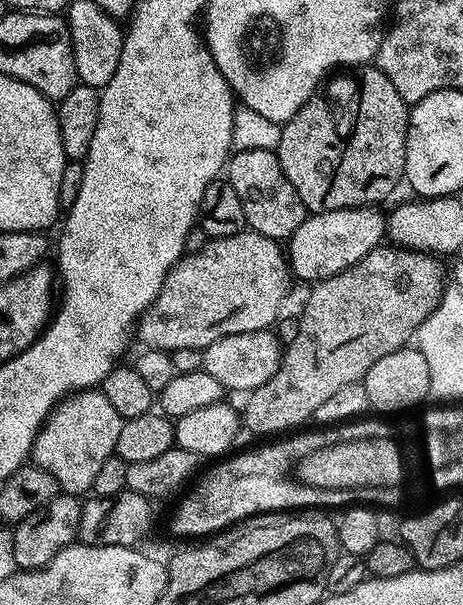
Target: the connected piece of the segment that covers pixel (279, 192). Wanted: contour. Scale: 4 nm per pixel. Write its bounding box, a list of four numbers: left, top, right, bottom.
[226,149,309,243]

